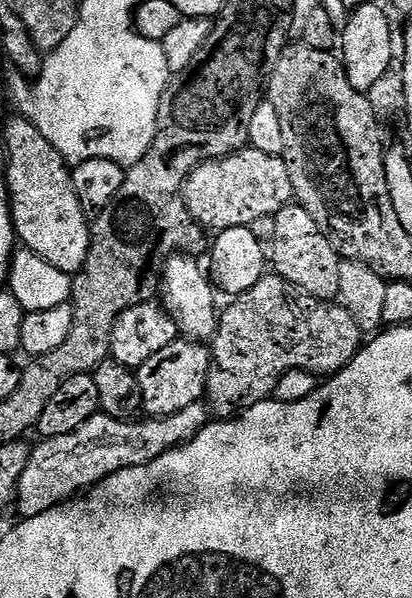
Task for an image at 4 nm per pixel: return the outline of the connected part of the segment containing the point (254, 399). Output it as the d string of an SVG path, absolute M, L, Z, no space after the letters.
M278 274L263 275L252 289L234 297L229 304L224 312L222 309L217 320L213 343L210 345L211 369L207 379L206 399L214 411L216 408L220 412L220 417L234 417L263 400L272 399L277 382L289 374L289 370L305 370L312 372L316 378L330 378L359 353L361 333L349 310L345 310L338 302L328 303L313 298Z

